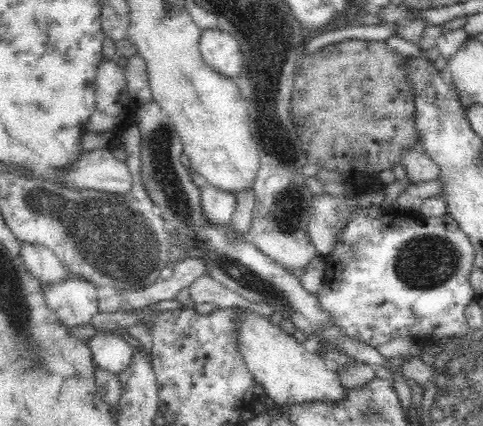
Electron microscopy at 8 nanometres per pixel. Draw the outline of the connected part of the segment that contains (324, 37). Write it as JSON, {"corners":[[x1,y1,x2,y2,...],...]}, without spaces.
{"corners":[[395,23,347,26,334,31,325,31,317,33,317,36,309,37,302,54,308,55,326,44,343,42,344,40,385,41,390,36,395,36,395,32,397,32]]}

